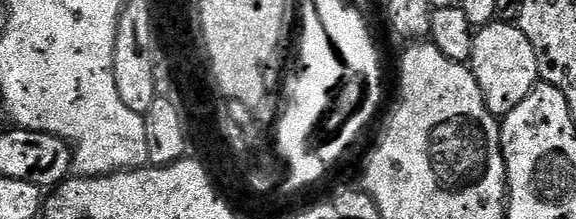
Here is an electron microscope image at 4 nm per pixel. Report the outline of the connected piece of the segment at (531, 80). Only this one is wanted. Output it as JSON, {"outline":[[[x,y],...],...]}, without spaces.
{"outline":[[[497,19],[475,32],[468,67],[474,72],[488,111],[499,119],[506,117],[512,107],[524,103],[524,99],[528,99],[528,95],[540,81],[536,51],[532,51],[528,35],[524,35],[524,31],[520,31],[517,24]]]}

